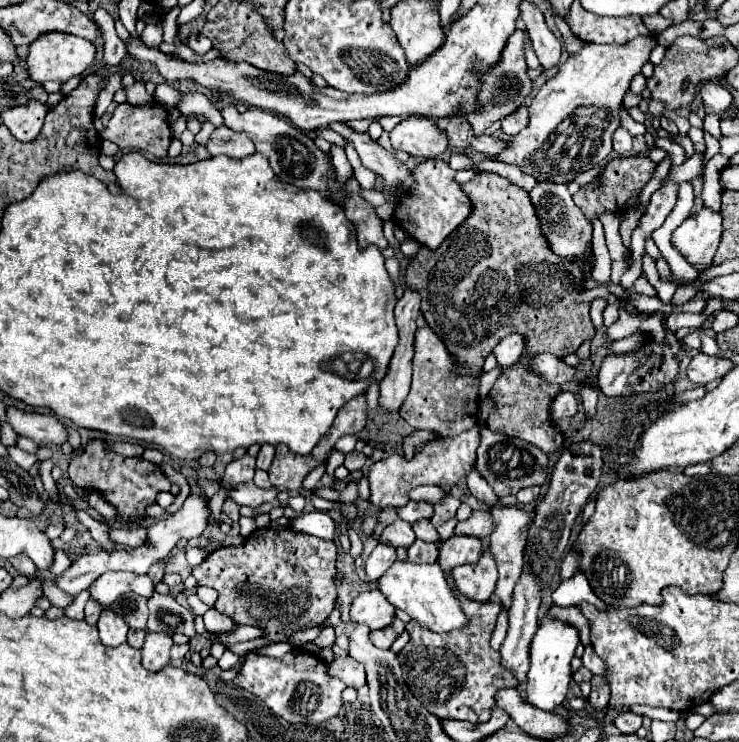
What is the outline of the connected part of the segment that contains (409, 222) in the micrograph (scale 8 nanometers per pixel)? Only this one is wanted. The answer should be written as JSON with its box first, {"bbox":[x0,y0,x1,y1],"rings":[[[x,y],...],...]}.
{"bbox":[395,159,473,249],"rings":[[[427,159],[421,161],[413,175],[417,185],[405,193],[395,209],[395,223],[405,229],[415,241],[429,249],[437,249],[473,211],[471,199],[463,193],[461,185],[455,181],[455,169],[449,167],[447,161],[441,159]]]}

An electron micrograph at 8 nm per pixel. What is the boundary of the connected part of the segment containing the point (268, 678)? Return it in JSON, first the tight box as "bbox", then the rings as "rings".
{"bbox":[235,649,345,723],"rings":[[[301,649],[289,651],[283,659],[271,659],[261,655],[247,655],[243,663],[243,673],[235,679],[235,683],[259,699],[263,699],[269,709],[273,709],[279,717],[291,723],[321,723],[337,717],[343,709],[343,691],[345,683],[333,679],[323,669],[323,659],[309,655]]]}

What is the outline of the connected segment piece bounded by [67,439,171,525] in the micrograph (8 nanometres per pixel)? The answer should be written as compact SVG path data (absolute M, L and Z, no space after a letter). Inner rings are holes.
M91 439L85 451L77 453L71 459L67 473L73 485L99 491L117 509L117 523L121 525L139 525L147 517L145 509L149 505L155 505L157 495L171 489L171 481L163 475L163 471L159 471L157 465L145 461L143 457L123 457L115 451L109 451L103 439ZM131 517L137 519L129 521Z

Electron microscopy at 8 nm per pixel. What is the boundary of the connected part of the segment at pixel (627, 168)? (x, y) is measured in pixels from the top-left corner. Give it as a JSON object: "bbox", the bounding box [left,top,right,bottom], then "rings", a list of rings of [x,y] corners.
{"bbox":[573,155,657,221],"rings":[[[647,155],[615,157],[615,159],[611,159],[611,161],[603,167],[601,175],[599,175],[595,181],[591,181],[591,183],[585,185],[585,187],[581,187],[581,189],[573,195],[573,201],[575,201],[575,205],[577,205],[579,209],[583,209],[583,215],[585,215],[589,221],[599,219],[605,211],[611,211],[611,213],[623,211],[623,209],[629,205],[629,201],[631,201],[633,197],[637,197],[639,189],[643,189],[643,187],[649,183],[649,179],[653,177],[655,169],[657,169],[657,163],[653,163]]]}

